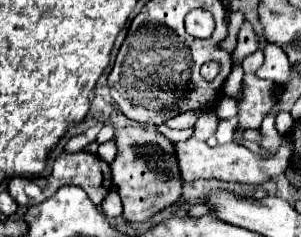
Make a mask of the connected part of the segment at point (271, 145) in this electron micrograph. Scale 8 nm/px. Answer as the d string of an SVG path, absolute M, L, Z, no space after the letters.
M274 107L274 109L266 115L266 119L262 121L262 127L260 127L260 131L262 131L262 135L264 135L260 147L266 149L266 151L272 151L272 153L278 151L280 141L282 141L280 133L278 133L276 127L274 127L274 115L276 115L276 111L278 111L278 107Z

